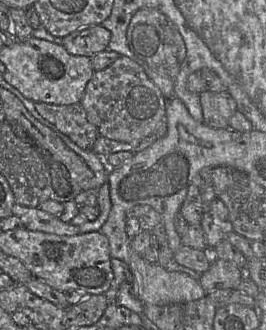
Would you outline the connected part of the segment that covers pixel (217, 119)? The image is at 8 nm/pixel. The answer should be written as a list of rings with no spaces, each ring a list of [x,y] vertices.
[[[226,92],[200,93],[203,123],[214,129],[228,129],[232,115],[237,111],[234,98]]]

